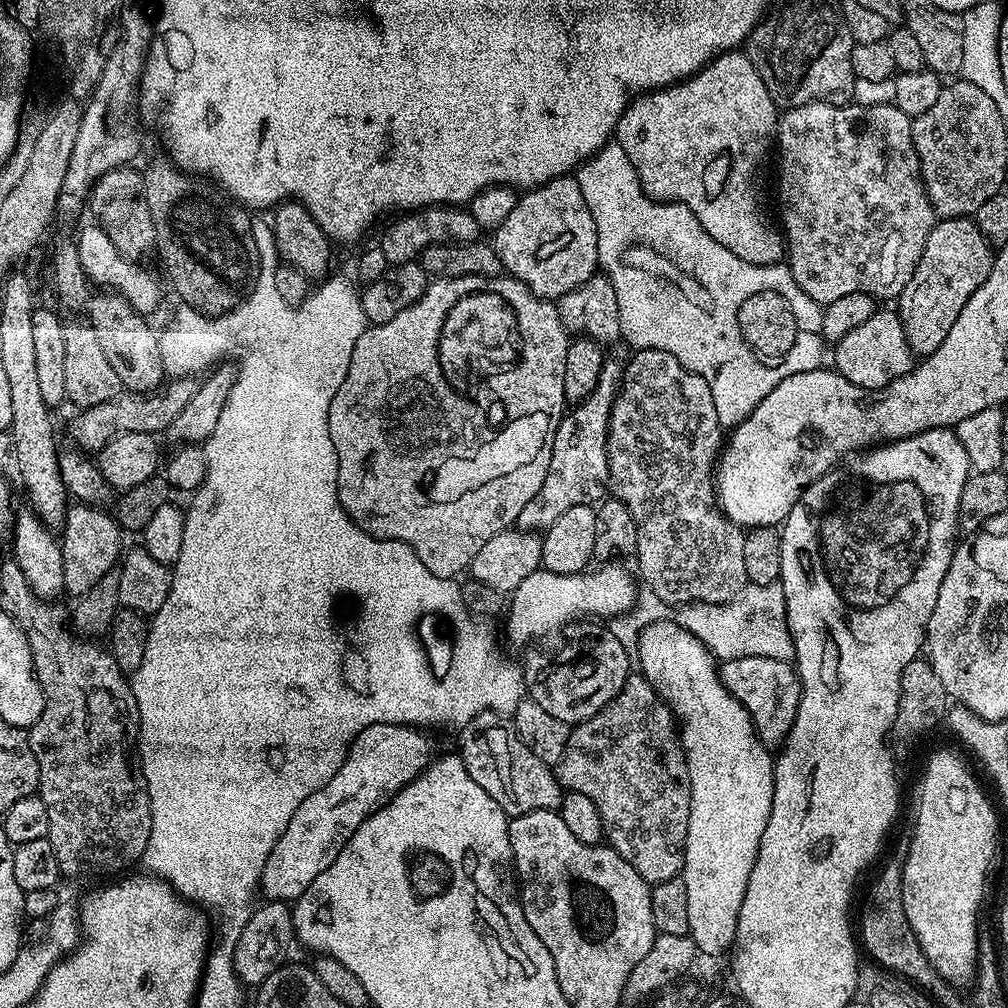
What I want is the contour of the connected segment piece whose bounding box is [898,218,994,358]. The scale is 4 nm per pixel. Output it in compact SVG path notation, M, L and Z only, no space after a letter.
M941 219L930 230L930 238L926 238L922 258L910 282L906 282L898 297L902 330L906 334L906 342L917 357L934 354L934 350L942 346L942 338L946 338L946 334L950 334L950 326L958 322L962 306L966 306L974 290L978 290L978 286L986 282L993 259L994 249L982 230L978 230L975 219Z

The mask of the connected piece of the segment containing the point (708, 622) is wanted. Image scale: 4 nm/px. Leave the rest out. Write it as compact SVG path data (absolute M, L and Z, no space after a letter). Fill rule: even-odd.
M746 584L743 591L726 603L679 605L677 623L704 645L719 661L740 657L766 657L791 661L795 643L785 618L785 598L778 584Z

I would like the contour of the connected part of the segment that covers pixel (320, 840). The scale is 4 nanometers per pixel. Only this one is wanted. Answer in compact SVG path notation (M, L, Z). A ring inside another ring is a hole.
M375 724L366 726L366 730L362 730L352 739L348 746L348 757L337 767L334 778L330 778L326 786L314 790L314 794L310 794L310 798L306 798L306 802L302 802L298 810L294 810L290 826L286 826L274 850L270 850L270 858L266 858L266 866L262 870L258 885L259 891L263 895L265 892L269 901L296 901L306 890L306 886L310 886L310 882L314 882L314 878L318 878L318 874L322 874L322 870L326 870L330 862L338 858L342 846L351 838L354 830L358 830L358 826L362 826L366 818L383 808L400 793L404 785L419 776L432 763L432 740L424 732L427 731L410 724Z

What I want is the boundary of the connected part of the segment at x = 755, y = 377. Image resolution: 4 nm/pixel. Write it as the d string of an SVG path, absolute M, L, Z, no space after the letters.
M609 142L600 148L599 151L595 152L591 158L583 161L575 169L574 175L578 186L582 186L582 198L586 198L586 206L590 206L590 214L594 214L594 226L598 230L598 264L601 269L606 273L608 281L614 286L614 295L618 298L618 318L620 319L620 335L622 337L623 343L633 344L632 348L639 350L644 348L653 348L654 350L664 349L669 354L674 354L674 357L678 358L678 362L682 364L688 371L692 371L694 374L701 375L702 378L706 380L708 386L710 386L711 397L714 398L715 409L718 414L718 422L721 428L724 430L731 430L736 427L746 419L750 413L754 410L754 406L758 406L758 402L762 402L762 398L766 398L766 394L770 394L770 390L774 390L774 386L778 386L778 382L785 376L785 369L771 368L771 363L765 362L761 357L757 356L755 352L752 351L751 346L744 341L744 335L742 330L734 330L734 340L726 340L722 344L726 344L724 350L688 350L686 346L680 346L678 342L670 340L670 326L674 324L668 324L670 320L664 320L664 300L658 300L658 298L664 298L662 296L662 274L664 278L674 278L672 274L678 274L678 272L672 272L672 270L698 270L704 266L718 266L720 270L720 276L730 276L730 282L734 280L734 290L738 286L738 298L750 298L750 294L762 294L763 292L773 292L779 296L786 297L789 300L794 300L795 297L801 299L803 297L803 292L798 286L798 282L794 282L792 277L792 272L789 270L787 263L781 262L778 264L755 264L754 262L742 262L742 258L738 258L738 254L730 254L730 250L726 250L726 246L722 246L722 242L714 242L714 238L710 238L710 234L706 234L706 230L702 230L702 222L698 222L698 218L694 218L694 214L686 205L677 204L675 202L657 202L652 199L651 196L646 194L646 190L642 186L642 182L638 178L638 170L634 170L634 166L630 162L630 158L626 154L626 150L622 150L622 146L615 142Z

